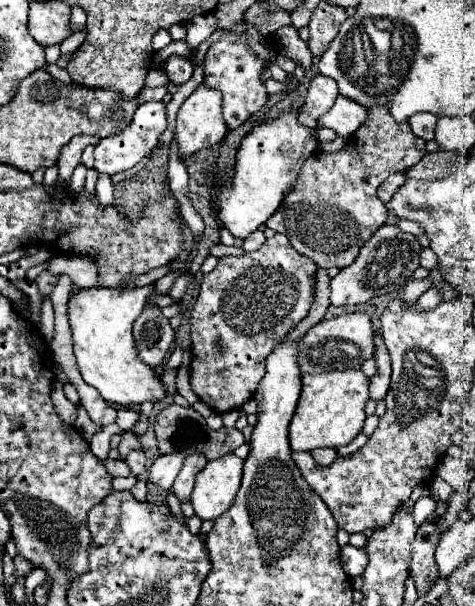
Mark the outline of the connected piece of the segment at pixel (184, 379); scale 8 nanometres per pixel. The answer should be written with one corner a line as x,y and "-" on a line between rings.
184,360
178,368
178,378
176,378
176,388
178,392
188,400
188,404
196,404
198,396
194,394
194,390
190,388
190,370
188,370
188,360

